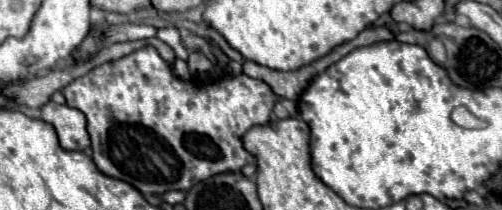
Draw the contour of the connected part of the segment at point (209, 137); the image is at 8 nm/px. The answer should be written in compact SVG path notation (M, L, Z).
M153 46L93 68L85 76L75 78L63 94L67 98L67 106L77 108L87 116L87 130L97 168L111 178L119 178L135 186L143 194L165 194L169 190L187 192L201 180L223 172L239 172L245 164L255 162L255 156L243 148L243 136L253 126L269 124L277 102L269 84L249 78L247 74L227 76L207 88L181 80Z

